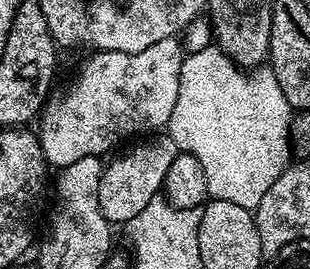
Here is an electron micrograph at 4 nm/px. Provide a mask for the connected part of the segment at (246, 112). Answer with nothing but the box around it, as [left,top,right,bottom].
[167,44,293,210]

